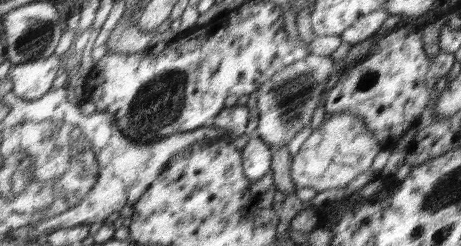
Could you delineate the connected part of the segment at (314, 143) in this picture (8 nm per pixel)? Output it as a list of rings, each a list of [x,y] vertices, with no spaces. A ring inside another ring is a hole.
[[[350,112],[334,113],[321,122],[291,160],[294,187],[312,187],[316,192],[346,187],[368,169],[381,151],[380,142],[369,132],[366,122]]]

